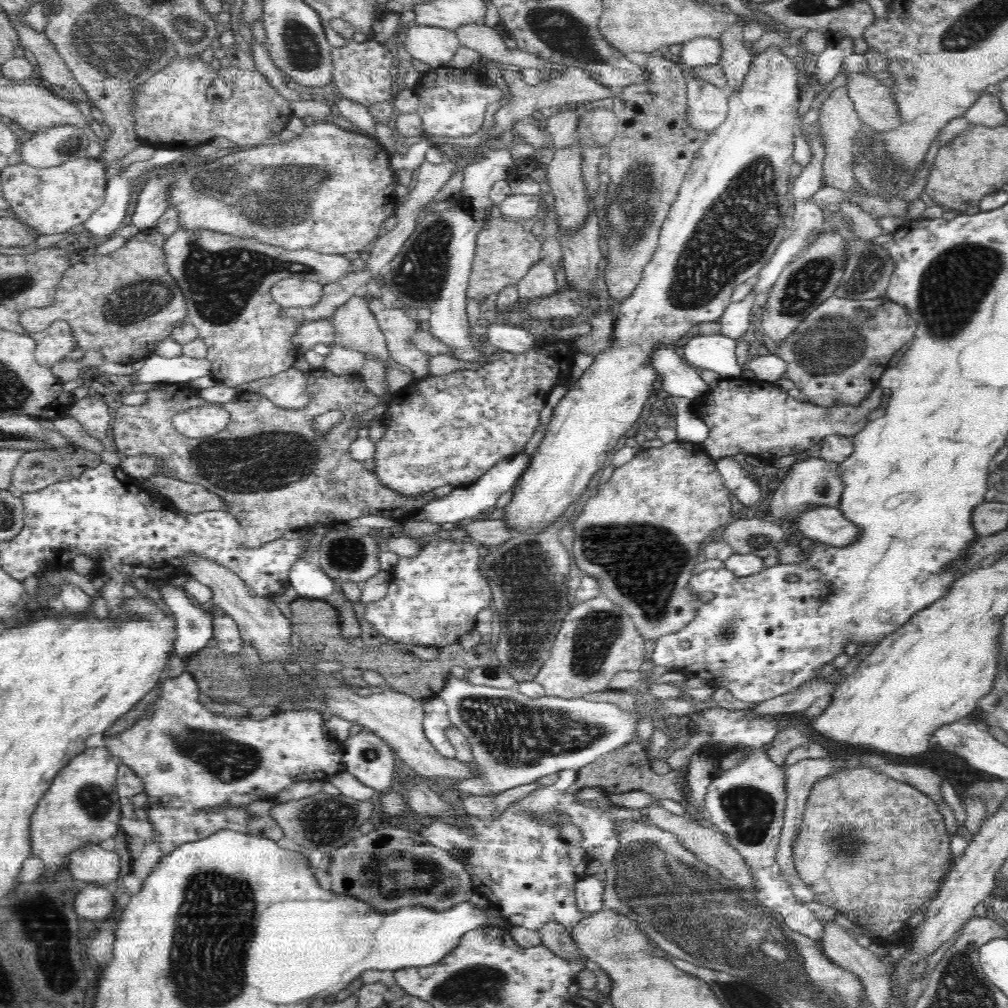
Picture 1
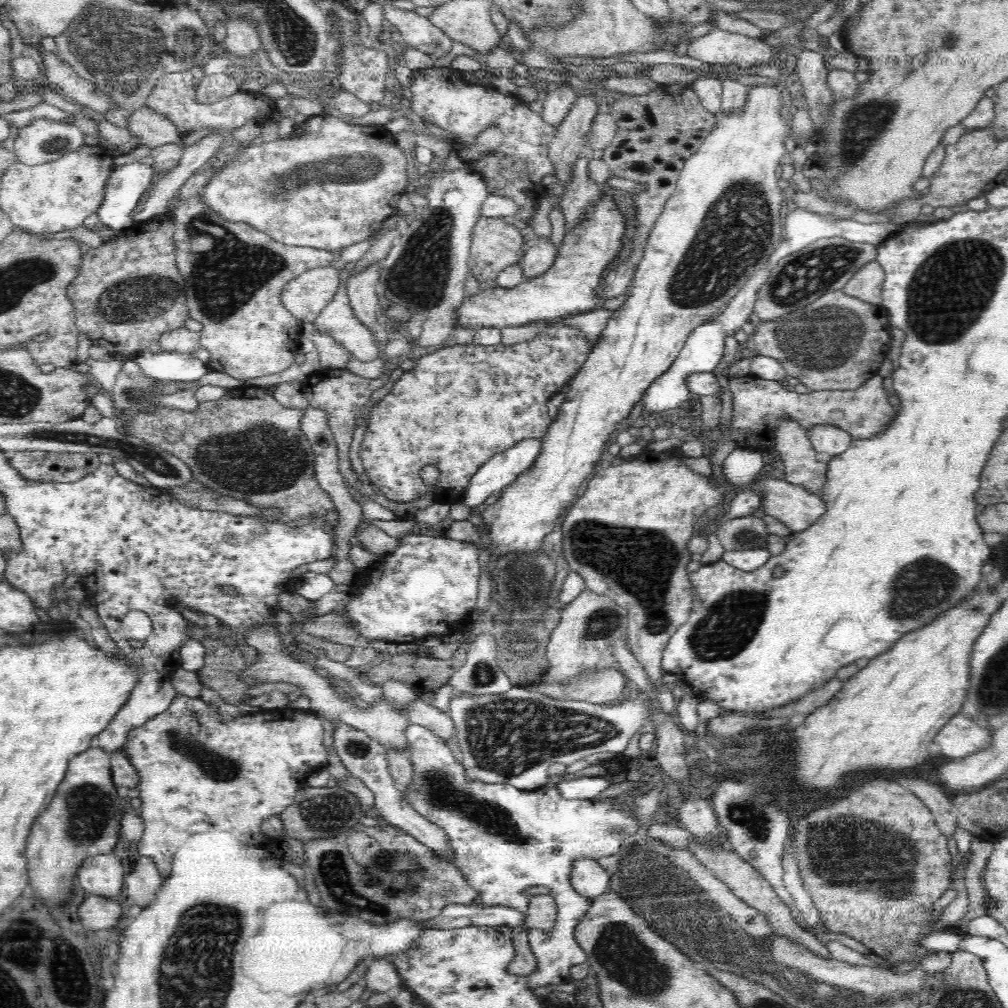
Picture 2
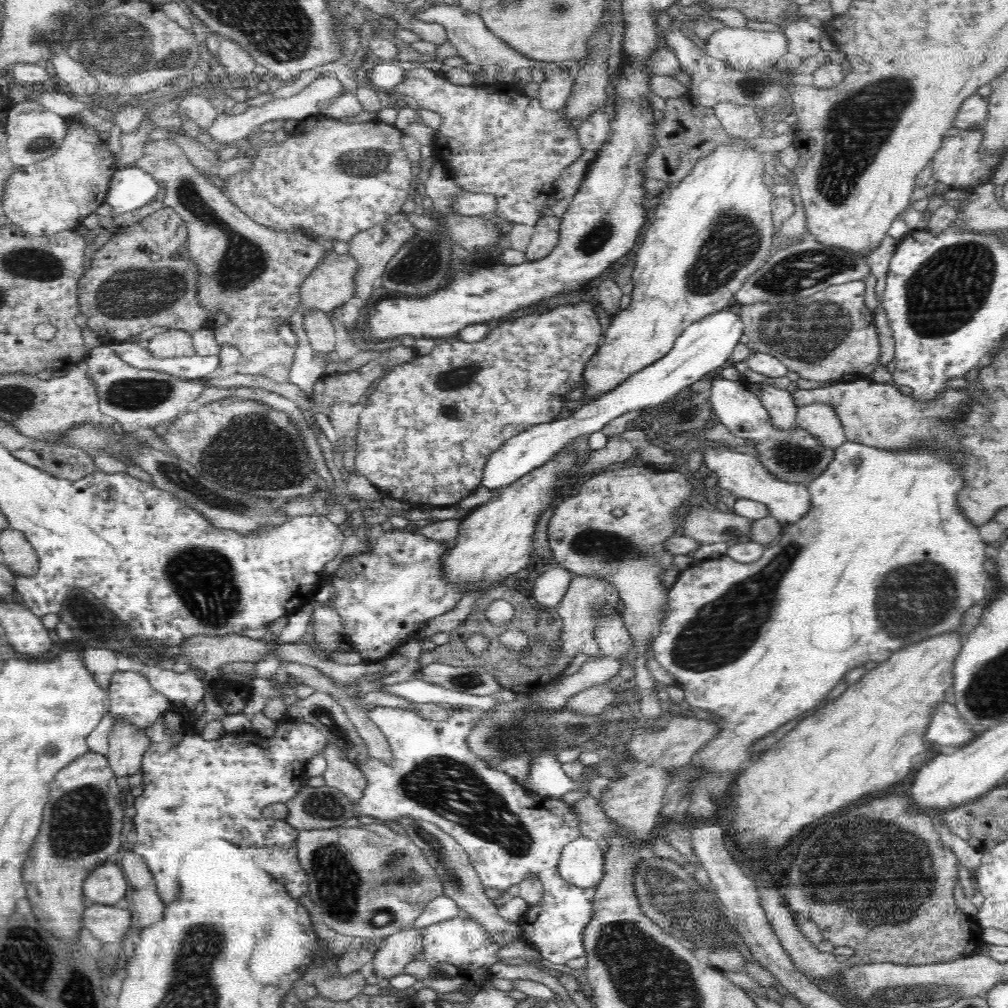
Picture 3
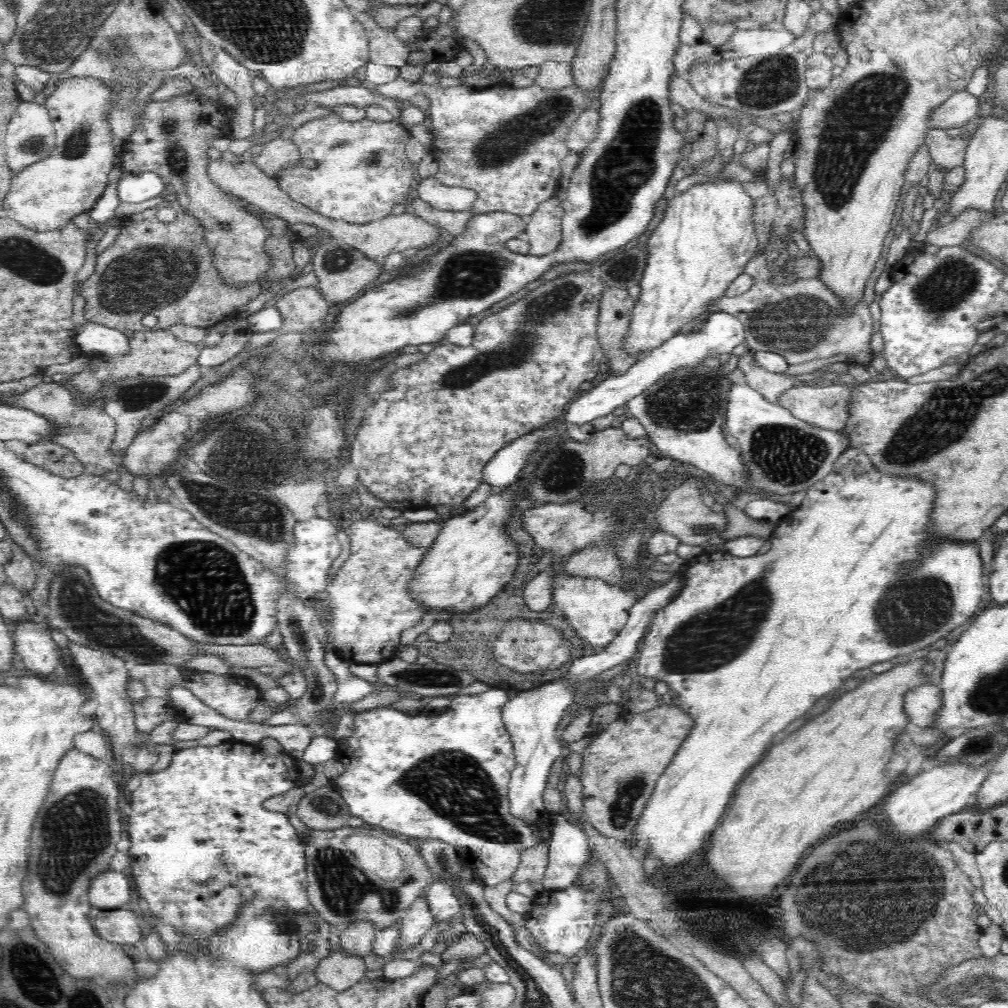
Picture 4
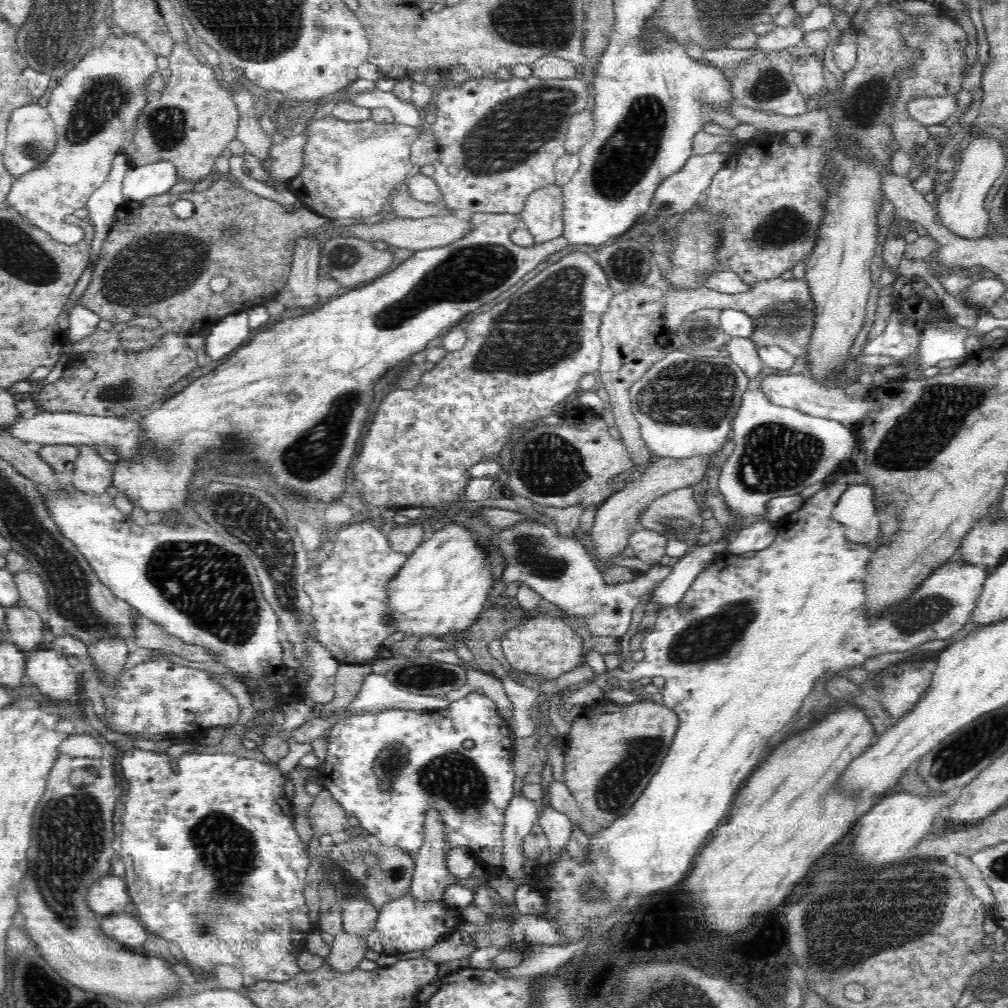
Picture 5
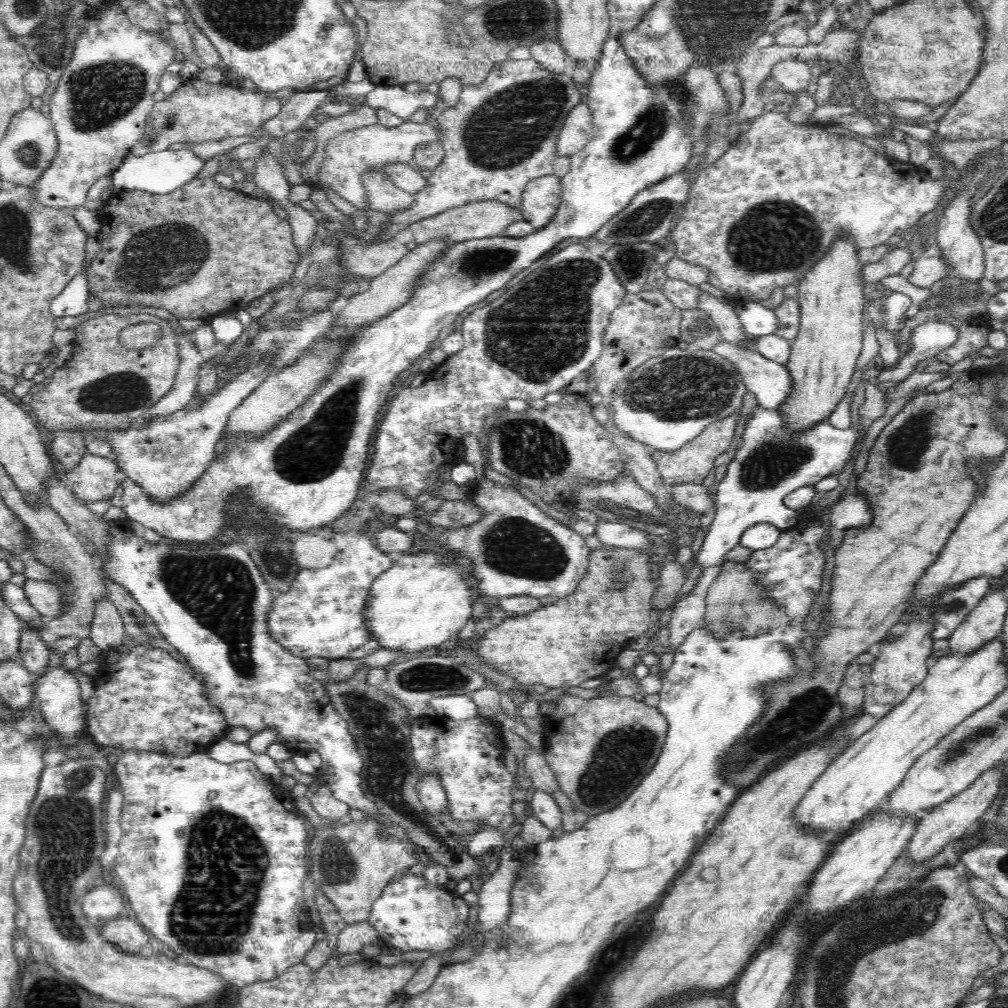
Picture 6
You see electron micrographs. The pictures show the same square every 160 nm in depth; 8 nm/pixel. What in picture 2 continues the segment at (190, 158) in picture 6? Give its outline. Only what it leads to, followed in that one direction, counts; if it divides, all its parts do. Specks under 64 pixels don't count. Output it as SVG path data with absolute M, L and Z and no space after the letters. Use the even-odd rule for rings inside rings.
M139 161L116 166L108 177L105 198L97 211L100 224L117 232L132 226L132 212L144 192L151 190L156 177L154 167Z

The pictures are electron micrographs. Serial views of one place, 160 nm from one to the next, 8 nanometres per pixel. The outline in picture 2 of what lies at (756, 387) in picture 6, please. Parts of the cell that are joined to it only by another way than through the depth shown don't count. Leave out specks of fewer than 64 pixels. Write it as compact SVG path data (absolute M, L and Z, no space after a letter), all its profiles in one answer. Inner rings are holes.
M820 424L807 431L810 442L818 453L826 453L832 458L850 448L851 436L845 430L831 424Z

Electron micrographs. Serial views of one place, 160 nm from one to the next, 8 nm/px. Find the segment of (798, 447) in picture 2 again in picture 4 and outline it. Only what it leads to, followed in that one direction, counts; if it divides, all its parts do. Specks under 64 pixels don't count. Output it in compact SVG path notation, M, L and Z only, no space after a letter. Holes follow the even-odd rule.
M747 350L739 356L737 368L744 372L747 385L759 392L768 402L778 403L778 398L790 390L794 384L794 376L787 373L774 373L755 363L753 351Z

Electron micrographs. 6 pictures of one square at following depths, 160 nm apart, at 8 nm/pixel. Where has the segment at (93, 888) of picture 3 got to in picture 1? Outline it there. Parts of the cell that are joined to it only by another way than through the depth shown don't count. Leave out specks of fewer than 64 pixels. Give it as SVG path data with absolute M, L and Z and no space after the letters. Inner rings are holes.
M94 843L73 850L67 856L65 866L75 880L101 887L116 880L120 874L118 854Z

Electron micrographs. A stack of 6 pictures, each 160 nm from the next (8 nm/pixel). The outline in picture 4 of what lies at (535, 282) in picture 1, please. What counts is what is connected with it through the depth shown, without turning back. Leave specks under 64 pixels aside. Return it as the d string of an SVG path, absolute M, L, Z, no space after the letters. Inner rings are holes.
M553 197L542 202L534 215L528 219L524 233L529 242L530 255L546 255L561 244L561 224L565 211L563 202Z

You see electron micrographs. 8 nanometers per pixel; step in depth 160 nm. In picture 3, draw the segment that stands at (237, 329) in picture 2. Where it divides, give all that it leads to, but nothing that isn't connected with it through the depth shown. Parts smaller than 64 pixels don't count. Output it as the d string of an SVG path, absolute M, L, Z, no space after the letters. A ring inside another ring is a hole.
M170 139L146 141L143 157L130 167L138 167L151 174L159 182L164 182L167 194L162 201L168 209L179 214L186 224L188 240L186 250L188 259L198 266L200 278L197 286L198 304L204 310L217 310L226 314L228 323L214 328L214 337L220 346L229 344L240 350L248 358L248 363L237 367L238 374L263 374L271 366L292 366L295 347L287 345L280 337L279 329L283 322L289 321L300 302L299 288L303 280L310 275L327 256L330 248L327 244L292 233L276 232L252 221L238 207L230 203L228 196L196 168L186 158L184 151Z

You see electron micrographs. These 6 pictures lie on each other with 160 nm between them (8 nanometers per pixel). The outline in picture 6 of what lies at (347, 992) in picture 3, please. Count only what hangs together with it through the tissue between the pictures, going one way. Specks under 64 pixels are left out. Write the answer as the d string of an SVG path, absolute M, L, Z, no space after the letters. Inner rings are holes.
M354 922L347 924L337 936L335 936L335 948L342 955L360 953L364 946L372 943L377 938L377 932L366 922Z

